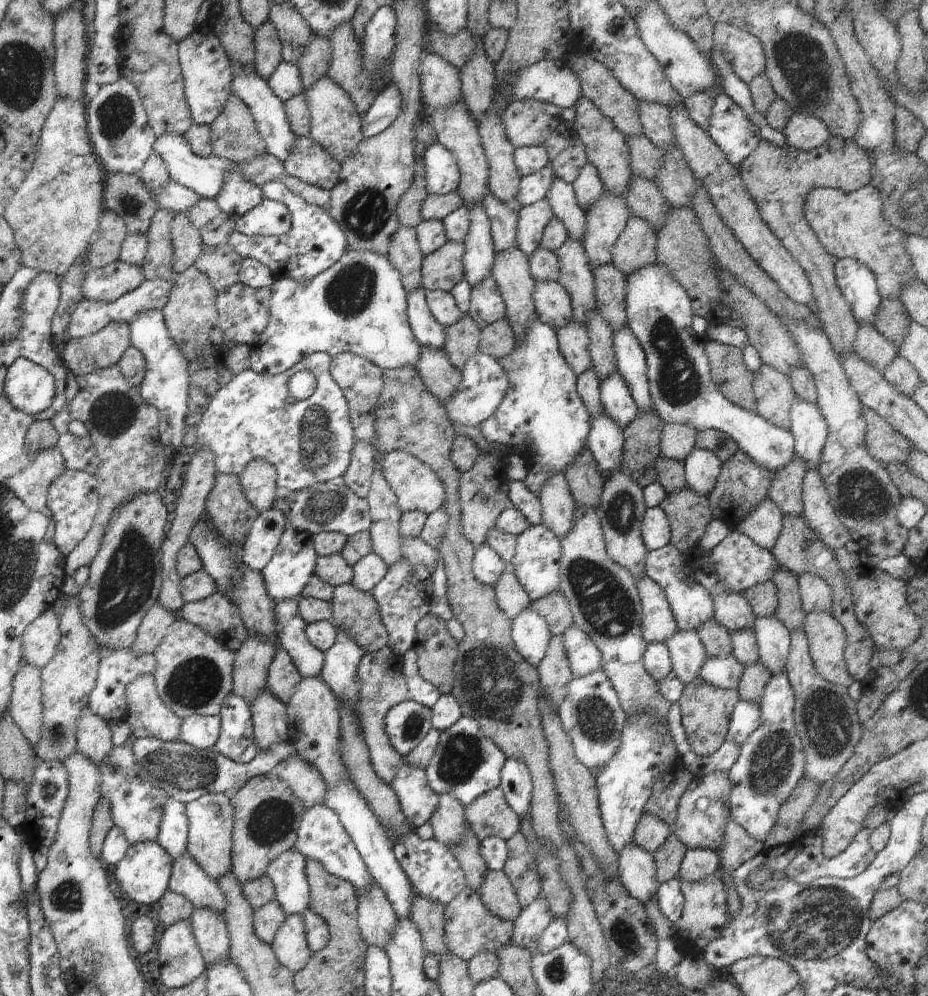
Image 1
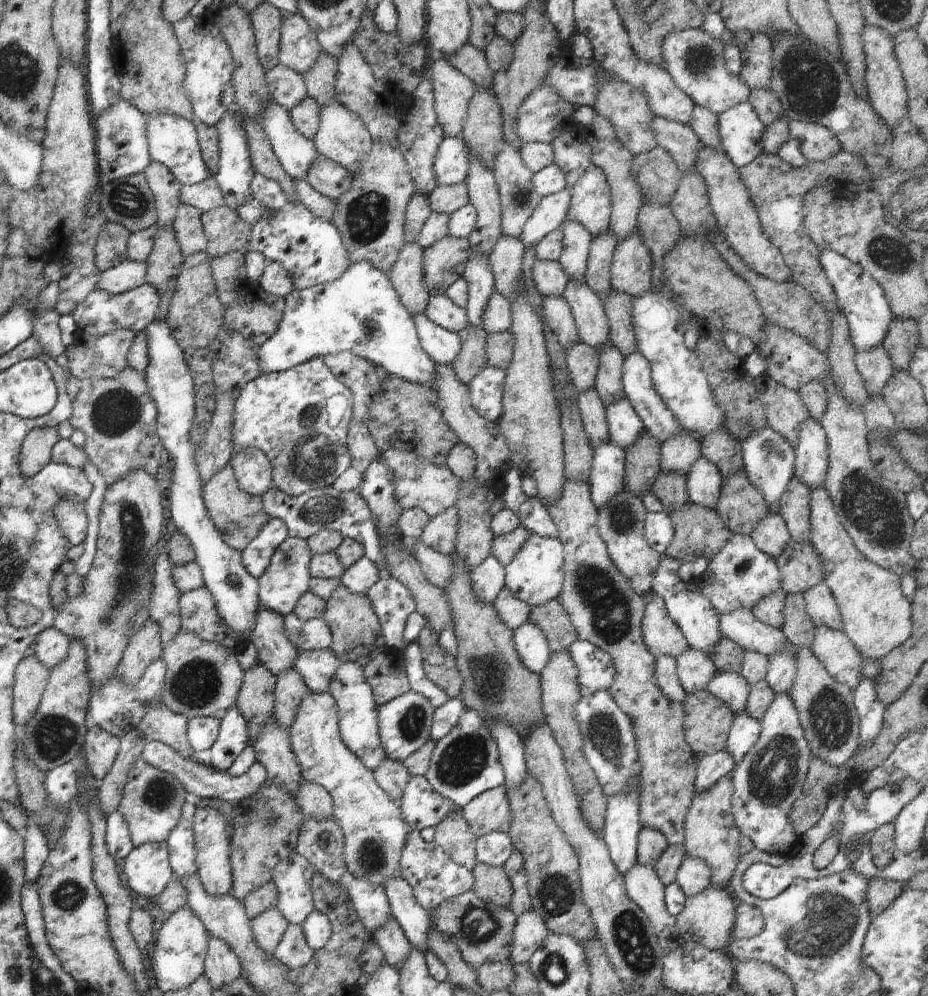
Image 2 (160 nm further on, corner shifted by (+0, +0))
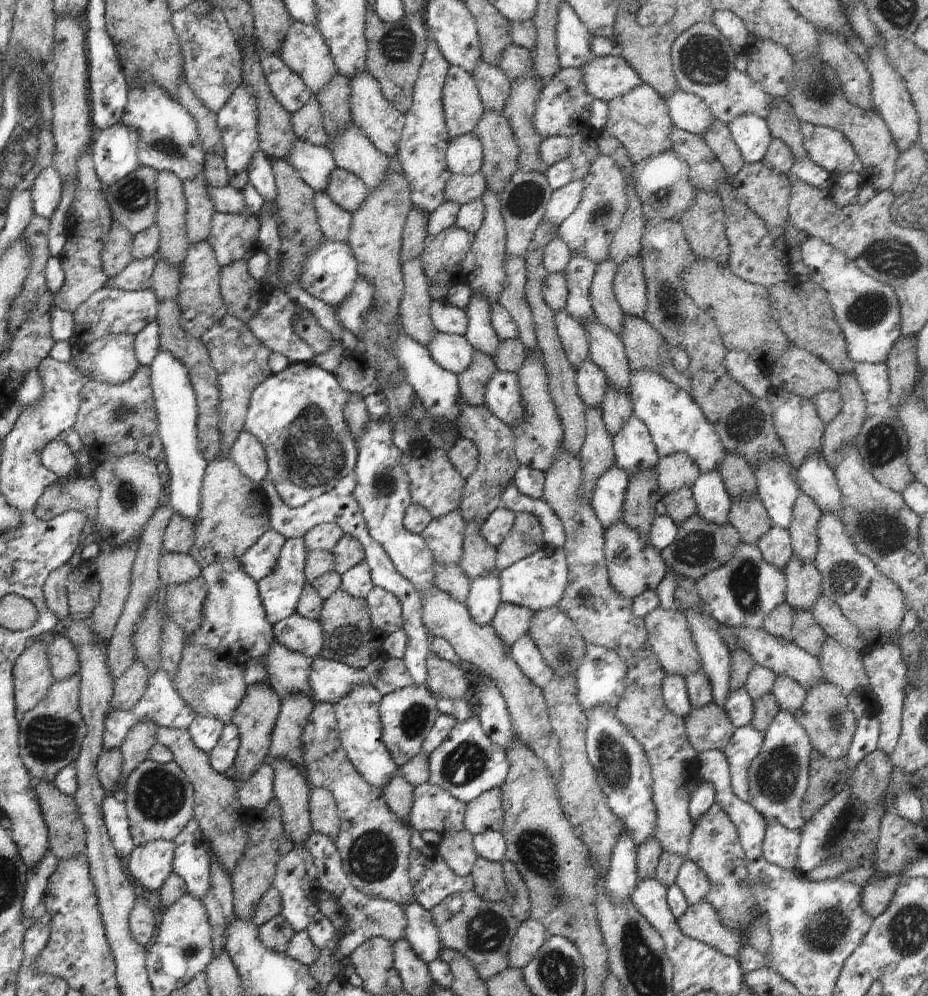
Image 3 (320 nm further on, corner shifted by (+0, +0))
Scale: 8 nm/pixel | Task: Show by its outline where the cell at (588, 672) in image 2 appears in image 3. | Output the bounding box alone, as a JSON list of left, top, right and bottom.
[575,645,626,712]

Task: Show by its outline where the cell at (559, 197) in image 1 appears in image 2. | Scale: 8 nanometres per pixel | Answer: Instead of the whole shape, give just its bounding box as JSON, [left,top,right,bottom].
[560,220,591,281]

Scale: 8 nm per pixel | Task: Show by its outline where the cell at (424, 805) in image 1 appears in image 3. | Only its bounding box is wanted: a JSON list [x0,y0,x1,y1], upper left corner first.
[408,783,467,836]

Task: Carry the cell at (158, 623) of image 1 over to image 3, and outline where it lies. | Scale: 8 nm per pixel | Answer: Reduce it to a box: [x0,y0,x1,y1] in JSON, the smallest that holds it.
[110,659,149,711]

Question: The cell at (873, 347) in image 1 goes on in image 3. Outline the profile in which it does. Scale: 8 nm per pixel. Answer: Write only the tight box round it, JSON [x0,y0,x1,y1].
[854,363,889,404]

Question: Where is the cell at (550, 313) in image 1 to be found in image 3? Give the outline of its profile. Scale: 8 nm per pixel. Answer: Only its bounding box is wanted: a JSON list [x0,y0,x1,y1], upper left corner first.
[555,311,589,368]

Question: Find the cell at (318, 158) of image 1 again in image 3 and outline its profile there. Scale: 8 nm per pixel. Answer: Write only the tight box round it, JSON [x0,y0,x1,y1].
[325,167,369,212]

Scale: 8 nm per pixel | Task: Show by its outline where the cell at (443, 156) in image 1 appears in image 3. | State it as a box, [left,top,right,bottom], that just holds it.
[445,133,483,175]

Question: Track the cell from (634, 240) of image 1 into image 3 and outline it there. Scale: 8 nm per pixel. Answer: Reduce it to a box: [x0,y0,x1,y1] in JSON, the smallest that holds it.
[613,256,648,319]

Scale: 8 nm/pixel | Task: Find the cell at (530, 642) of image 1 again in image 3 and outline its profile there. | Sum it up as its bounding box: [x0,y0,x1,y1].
[510,633,555,690]

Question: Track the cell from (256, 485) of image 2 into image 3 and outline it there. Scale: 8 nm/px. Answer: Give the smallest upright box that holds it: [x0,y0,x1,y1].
[228,430,269,483]

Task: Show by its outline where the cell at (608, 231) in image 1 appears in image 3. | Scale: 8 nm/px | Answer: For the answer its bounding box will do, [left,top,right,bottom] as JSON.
[590,258,625,337]

